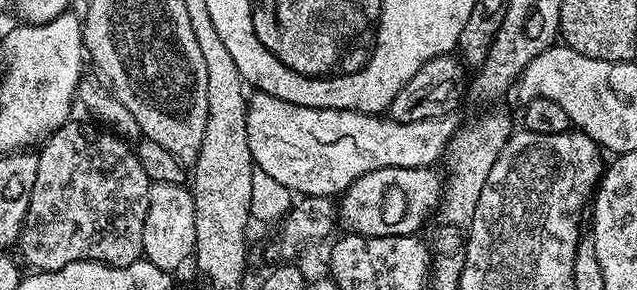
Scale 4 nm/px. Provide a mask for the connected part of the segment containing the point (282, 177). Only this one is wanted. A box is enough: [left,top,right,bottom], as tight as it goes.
[246,92,458,197]

